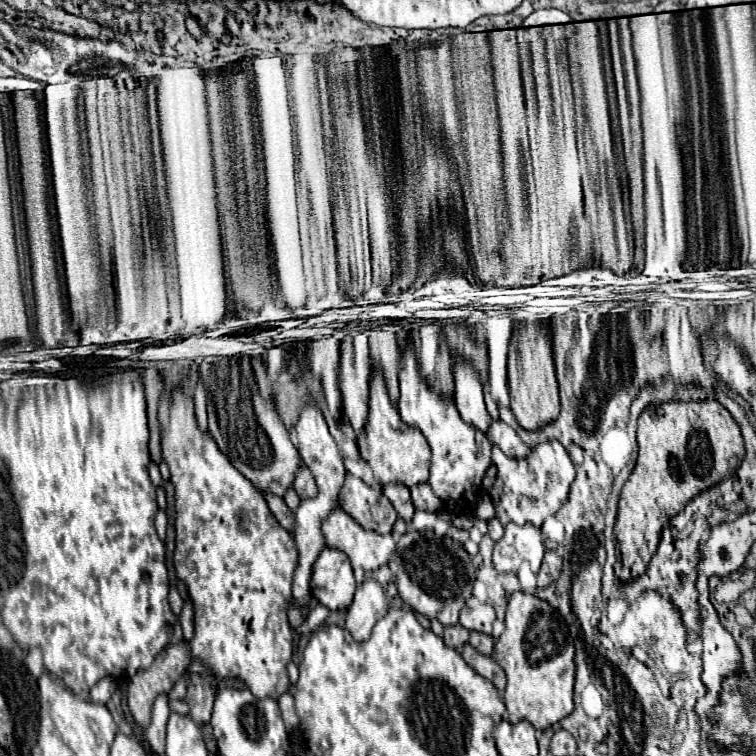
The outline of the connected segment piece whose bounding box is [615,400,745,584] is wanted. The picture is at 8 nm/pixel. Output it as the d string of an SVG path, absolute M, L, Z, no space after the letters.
M667 402L659 406L647 406L639 416L637 428L637 442L639 442L639 458L623 486L621 500L619 500L619 514L615 522L617 546L621 552L621 582L631 582L633 578L641 576L647 570L651 556L657 550L661 540L661 530L669 524L669 520L685 508L685 504L695 498L699 492L709 490L717 482L729 476L729 460L737 456L739 460L745 456L743 438L739 426L731 418L731 414L717 402Z

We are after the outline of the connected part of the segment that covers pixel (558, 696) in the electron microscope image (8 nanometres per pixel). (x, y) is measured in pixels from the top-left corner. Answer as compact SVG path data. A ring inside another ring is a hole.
M515 592L509 598L505 616L505 632L497 640L493 660L507 674L507 688L503 702L509 712L509 722L529 720L537 730L551 728L573 712L573 682L575 682L575 648L569 630L559 612L545 600Z

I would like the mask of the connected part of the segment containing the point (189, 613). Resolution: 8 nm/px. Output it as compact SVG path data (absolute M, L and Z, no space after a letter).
M185 602L179 620L181 620L181 626L183 626L185 640L191 640L191 636L193 636L193 606L189 602Z

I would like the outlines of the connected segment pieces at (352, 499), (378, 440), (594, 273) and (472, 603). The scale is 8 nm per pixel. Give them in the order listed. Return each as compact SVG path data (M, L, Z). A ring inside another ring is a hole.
M347 474L339 502L341 508L365 530L379 534L389 534L393 530L393 522L397 520L395 508L381 490L367 486L363 480Z
M379 370L371 376L371 392L369 392L369 418L359 434L359 452L361 458L369 464L373 470L373 476L383 484L405 484L407 488L415 484L423 484L429 480L429 466L431 466L431 448L425 440L425 436L413 428L407 426L401 418L397 408L393 408L383 374Z
M601 266L581 268L573 270L569 274L563 274L559 278L551 278L549 286L607 286L607 284L619 284L621 276L615 276L611 270Z
M471 596L465 602L465 608L461 612L459 624L467 630L475 630L475 632L483 632L483 634L491 634L495 622L495 610L489 604L479 602L475 596Z

